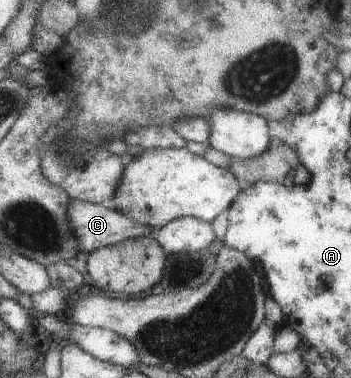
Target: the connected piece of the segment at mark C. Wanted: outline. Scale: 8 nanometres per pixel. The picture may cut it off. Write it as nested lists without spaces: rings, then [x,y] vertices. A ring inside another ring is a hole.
[[[81,200],[71,201],[67,217],[71,222],[75,236],[77,235],[77,241],[83,254],[81,258],[102,247],[112,246],[125,240],[151,236],[154,229],[147,224],[140,224],[136,220],[123,215],[122,212],[110,205],[87,203]]]

